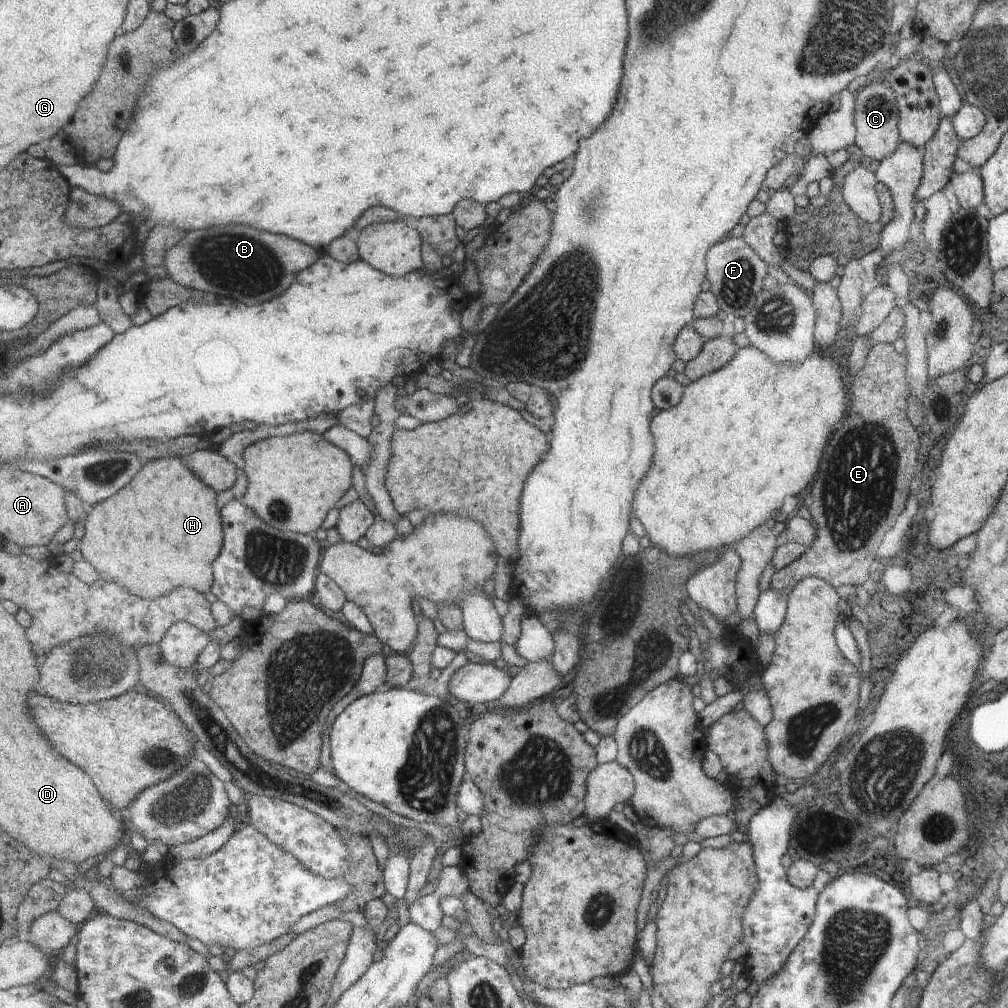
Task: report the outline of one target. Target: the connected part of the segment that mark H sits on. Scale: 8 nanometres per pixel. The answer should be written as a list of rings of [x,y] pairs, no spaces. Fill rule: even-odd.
[[[160,458],[145,463],[145,468],[139,472],[139,476],[129,486],[125,486],[119,494],[115,494],[113,498],[89,509],[84,536],[79,541],[78,547],[84,559],[87,562],[93,562],[93,566],[101,572],[101,580],[109,580],[111,583],[117,582],[117,584],[133,590],[133,594],[137,594],[141,598],[161,598],[161,596],[175,592],[179,586],[189,586],[189,588],[197,589],[197,592],[201,594],[206,594],[212,590],[215,580],[214,563],[219,558],[221,551],[224,550],[224,523],[220,512],[221,510],[217,508],[217,492],[213,488],[209,488],[204,480],[193,474],[187,461],[179,460],[179,458]]]

